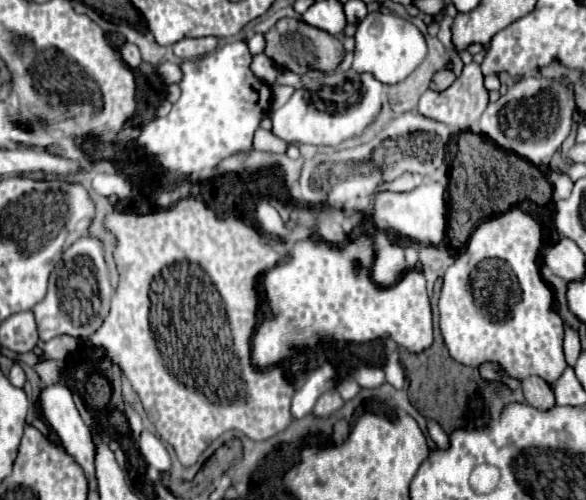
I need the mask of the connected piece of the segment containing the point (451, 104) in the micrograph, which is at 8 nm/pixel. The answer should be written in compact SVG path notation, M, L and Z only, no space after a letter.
M469 63L463 67L463 73L445 91L437 93L433 89L427 89L419 99L419 113L437 119L445 125L457 127L459 131L469 131L483 115L487 103L489 103L489 91L483 85L483 73L479 71L477 63Z

